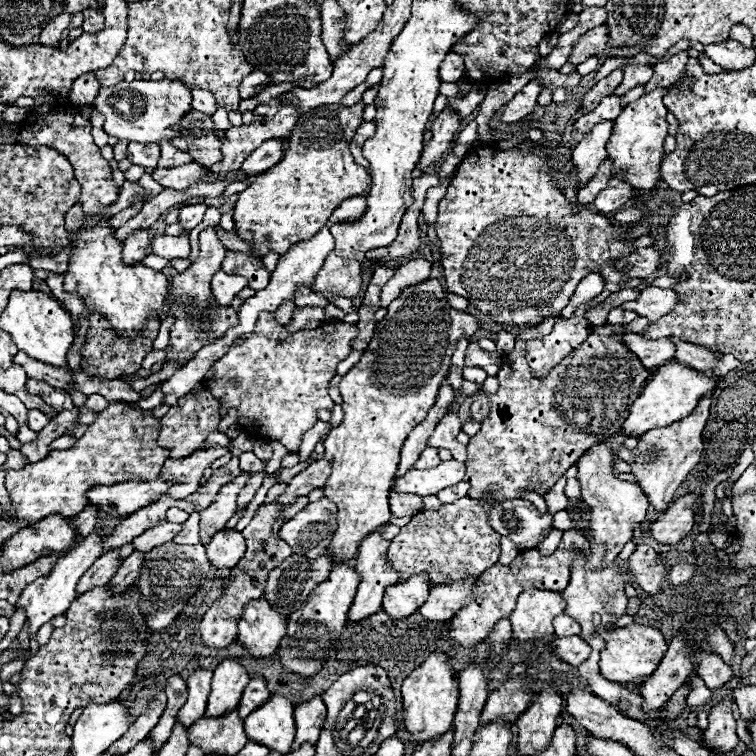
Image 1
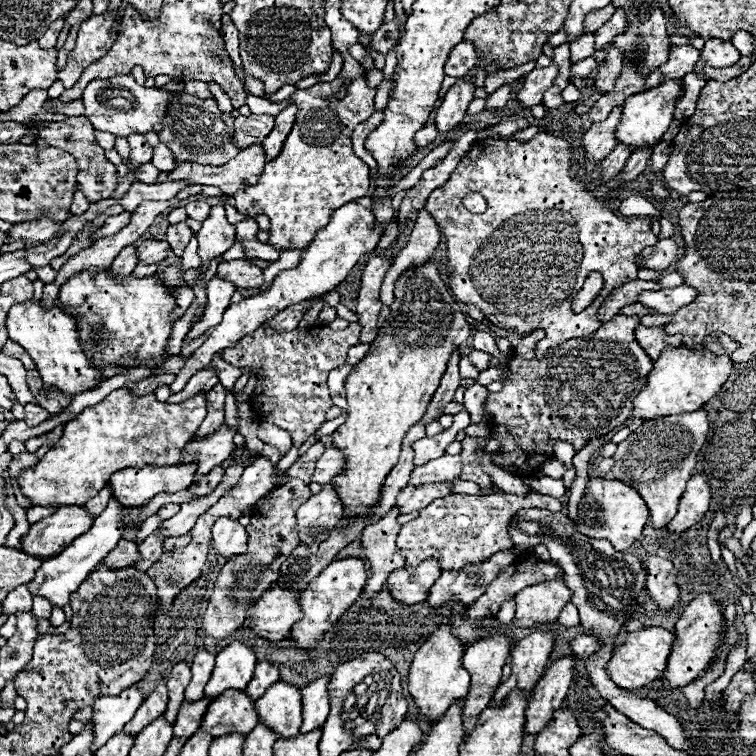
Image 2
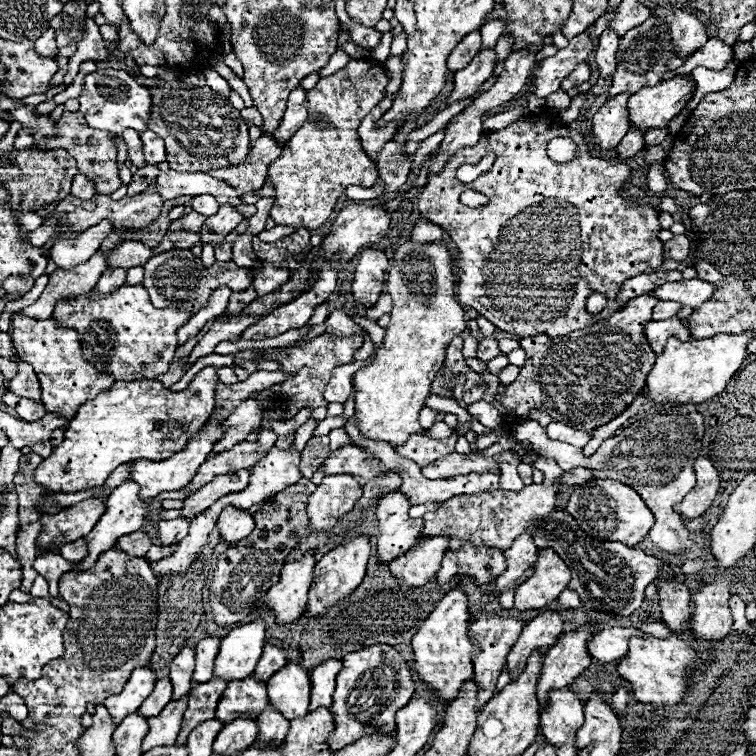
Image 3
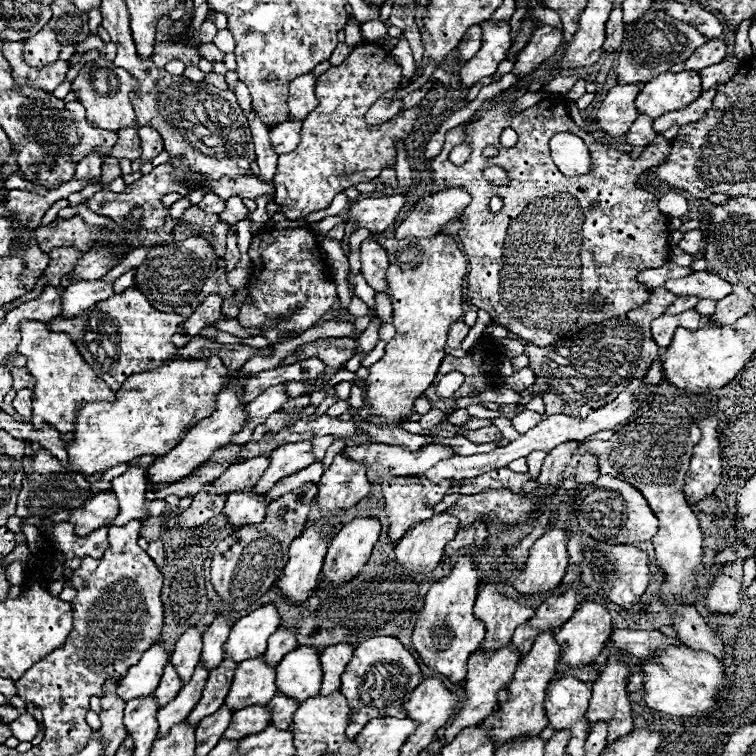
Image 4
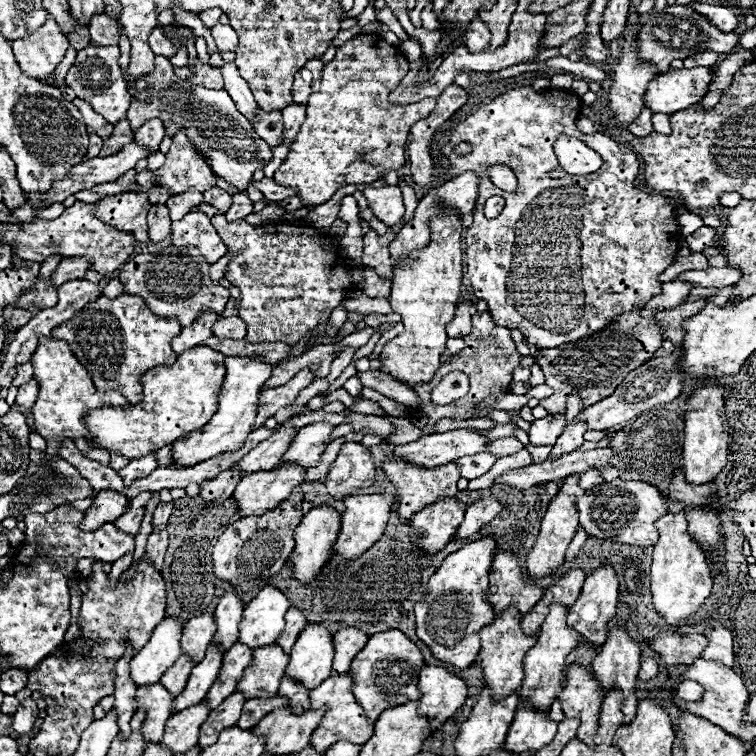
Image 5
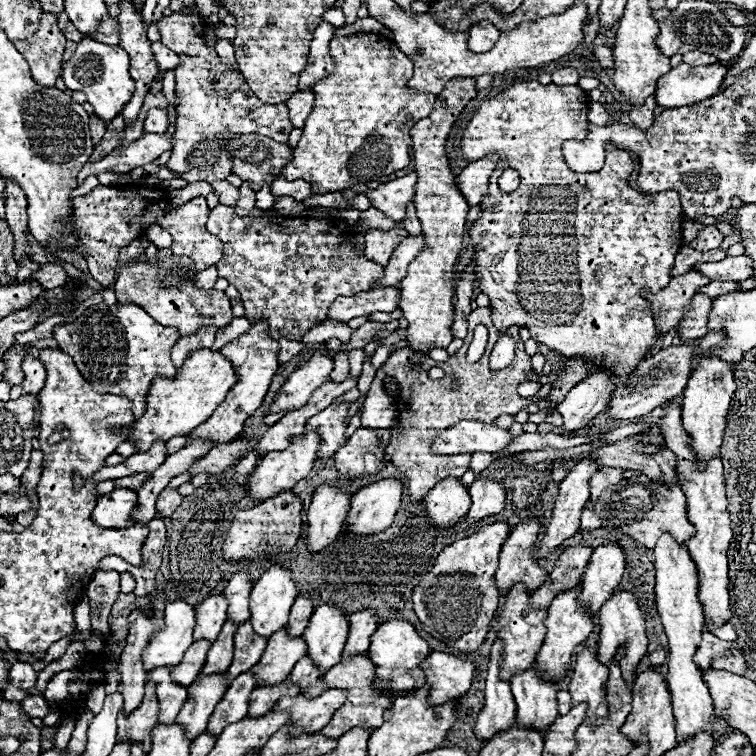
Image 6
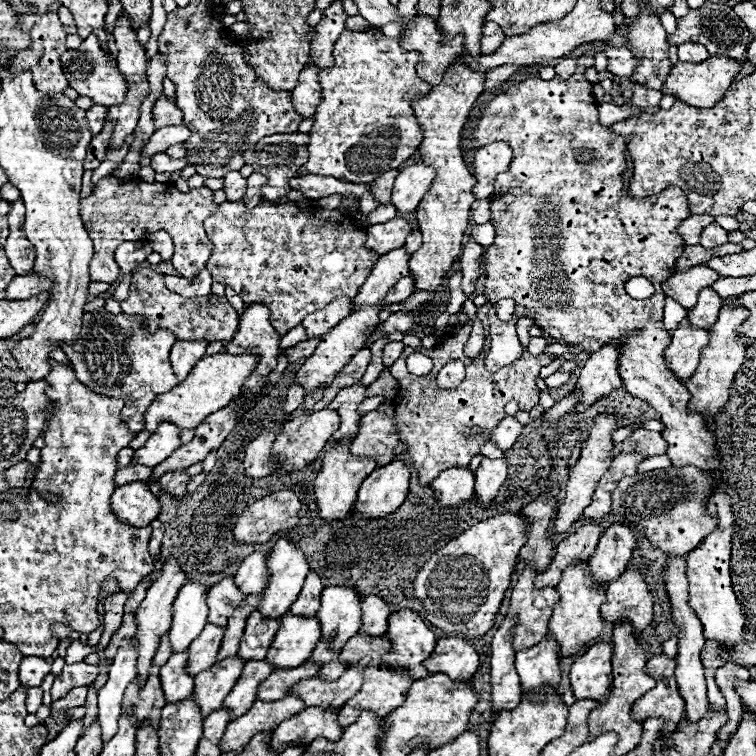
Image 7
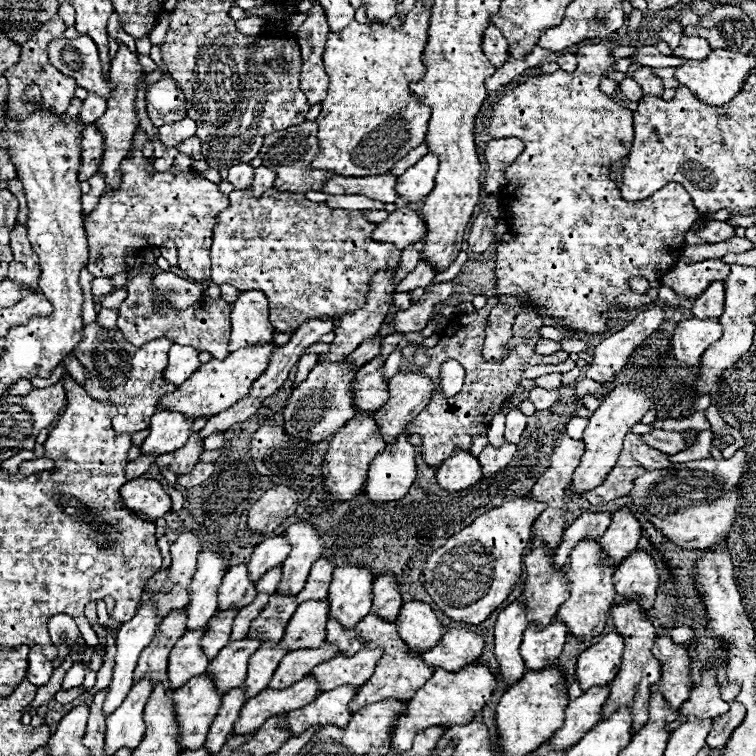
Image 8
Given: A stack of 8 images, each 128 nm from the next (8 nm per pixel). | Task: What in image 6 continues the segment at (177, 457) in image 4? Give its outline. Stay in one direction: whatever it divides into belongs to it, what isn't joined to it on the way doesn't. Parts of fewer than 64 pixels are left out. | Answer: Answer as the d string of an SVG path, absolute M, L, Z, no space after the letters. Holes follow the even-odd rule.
M256 322L246 334L242 334L238 340L226 344L220 354L224 358L230 360L230 364L236 368L236 384L228 390L228 396L226 400L216 408L216 412L208 418L208 422L200 424L198 428L194 428L190 434L188 434L188 440L186 444L190 444L192 440L196 438L202 438L202 440L212 440L214 444L228 444L232 440L236 440L244 428L244 422L260 408L266 392L268 392L268 386L270 386L270 380L274 376L274 372L278 370L278 360L276 360L276 352L278 352L278 342L272 340L268 334L266 334L266 328L268 324L266 322Z

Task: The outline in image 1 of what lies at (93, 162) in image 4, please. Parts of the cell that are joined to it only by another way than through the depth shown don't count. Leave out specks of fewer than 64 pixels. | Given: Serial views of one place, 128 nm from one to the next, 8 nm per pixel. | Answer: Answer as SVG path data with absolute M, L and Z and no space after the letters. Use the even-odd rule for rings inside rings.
M74 204L70 210L68 210L68 214L66 214L66 230L68 232L76 232L76 230L80 230L80 226L82 226L82 208L80 208L80 204Z

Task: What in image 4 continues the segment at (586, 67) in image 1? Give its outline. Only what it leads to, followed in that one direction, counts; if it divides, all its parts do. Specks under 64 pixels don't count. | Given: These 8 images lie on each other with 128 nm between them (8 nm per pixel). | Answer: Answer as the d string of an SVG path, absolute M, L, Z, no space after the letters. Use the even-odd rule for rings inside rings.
M556 76L550 84L543 87L543 92L548 94L566 94L574 84L578 76Z

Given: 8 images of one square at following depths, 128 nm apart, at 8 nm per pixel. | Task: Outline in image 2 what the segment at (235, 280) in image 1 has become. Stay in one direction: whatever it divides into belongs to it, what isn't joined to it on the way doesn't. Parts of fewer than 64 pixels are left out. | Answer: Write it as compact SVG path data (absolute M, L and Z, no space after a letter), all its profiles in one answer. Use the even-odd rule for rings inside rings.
M214 276L206 286L208 304L204 308L204 316L190 328L190 332L186 334L186 340L194 340L200 334L204 334L208 328L214 328L222 320L222 314L230 306L230 298L236 290L238 288L232 282L226 282L218 276Z

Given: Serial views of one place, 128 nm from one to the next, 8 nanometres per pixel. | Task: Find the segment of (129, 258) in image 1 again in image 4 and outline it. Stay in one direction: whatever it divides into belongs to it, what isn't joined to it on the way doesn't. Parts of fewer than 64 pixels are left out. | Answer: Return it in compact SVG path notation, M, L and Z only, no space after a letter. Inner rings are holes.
M78 280L64 290L62 316L78 316L92 304L102 302L114 294L114 282L106 280Z

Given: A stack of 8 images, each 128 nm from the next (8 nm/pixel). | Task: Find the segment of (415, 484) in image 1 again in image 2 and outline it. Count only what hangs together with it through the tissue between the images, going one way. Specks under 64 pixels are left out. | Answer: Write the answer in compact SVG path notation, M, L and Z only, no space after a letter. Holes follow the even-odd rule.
M440 456L430 460L424 466L416 466L410 474L410 484L434 484L434 482L448 482L460 476L460 456Z

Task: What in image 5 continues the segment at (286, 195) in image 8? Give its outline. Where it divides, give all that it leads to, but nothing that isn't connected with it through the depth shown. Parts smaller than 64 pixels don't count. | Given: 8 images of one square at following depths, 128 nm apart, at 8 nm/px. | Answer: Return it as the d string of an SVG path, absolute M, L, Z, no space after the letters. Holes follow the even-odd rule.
M218 212L212 218L212 226L218 230L224 244L234 252L232 262L228 264L228 270L224 278L228 278L234 286L240 288L240 306L238 316L246 322L246 340L248 342L284 342L284 344L296 344L304 334L318 324L326 322L330 318L330 312L340 306L340 300L348 296L350 292L350 266L340 256L338 250L326 252L322 248L324 236L316 228L298 228L288 224L278 226L250 226L244 220L228 222L224 218L224 212ZM364 268L364 276L366 276L366 282L364 282L364 292L372 298L376 296L384 296L388 298L390 294L390 282L388 280L382 280L374 270L370 268Z

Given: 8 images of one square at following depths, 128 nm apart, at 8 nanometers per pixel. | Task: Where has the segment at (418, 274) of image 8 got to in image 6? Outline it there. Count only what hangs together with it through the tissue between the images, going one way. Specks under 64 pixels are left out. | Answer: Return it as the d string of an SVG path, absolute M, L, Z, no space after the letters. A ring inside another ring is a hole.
M374 288L354 296L338 296L328 310L328 318L348 322L356 316L368 316L374 312L394 312L394 308L398 308L398 296L398 288Z

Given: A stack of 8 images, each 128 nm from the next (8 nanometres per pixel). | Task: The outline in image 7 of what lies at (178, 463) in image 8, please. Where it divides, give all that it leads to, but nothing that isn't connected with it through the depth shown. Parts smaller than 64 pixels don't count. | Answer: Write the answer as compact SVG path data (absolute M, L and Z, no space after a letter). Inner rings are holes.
M184 470L184 472L174 472L174 474L164 474L164 476L158 480L158 484L160 484L160 490L168 492L170 496L182 498L184 494L188 494L188 492L186 492L186 482L188 482L188 480L190 480L190 478L186 476L186 470Z

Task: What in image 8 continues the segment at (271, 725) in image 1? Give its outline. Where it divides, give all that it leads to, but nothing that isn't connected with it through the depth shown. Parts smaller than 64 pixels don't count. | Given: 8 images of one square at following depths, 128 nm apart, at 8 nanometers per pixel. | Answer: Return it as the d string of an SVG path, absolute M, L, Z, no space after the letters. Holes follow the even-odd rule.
M342 566L334 570L328 590L330 618L340 620L344 628L354 628L372 606L372 574L364 566Z

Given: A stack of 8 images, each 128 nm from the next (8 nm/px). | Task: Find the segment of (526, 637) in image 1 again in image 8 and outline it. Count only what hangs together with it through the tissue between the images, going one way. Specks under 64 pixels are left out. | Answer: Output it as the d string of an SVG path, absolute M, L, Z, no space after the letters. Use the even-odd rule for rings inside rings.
M632 384L616 386L602 400L598 410L588 420L588 426L586 426L586 432L582 438L586 452L580 460L580 466L576 468L576 472L572 476L570 494L582 496L582 492L588 492L588 490L592 490L604 482L604 476L608 476L608 472L614 468L614 464L620 456L622 440L628 434L628 428L638 424L642 420L642 416L652 408L652 404L654 404L654 388L634 388Z

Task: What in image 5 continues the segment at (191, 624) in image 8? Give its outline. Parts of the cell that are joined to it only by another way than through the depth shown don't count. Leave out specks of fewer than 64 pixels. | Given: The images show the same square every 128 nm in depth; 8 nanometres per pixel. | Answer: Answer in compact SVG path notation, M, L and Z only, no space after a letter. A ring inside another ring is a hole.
M164 618L158 624L150 642L130 662L130 678L136 686L160 682L160 676L182 654L180 636L182 624L178 618Z

